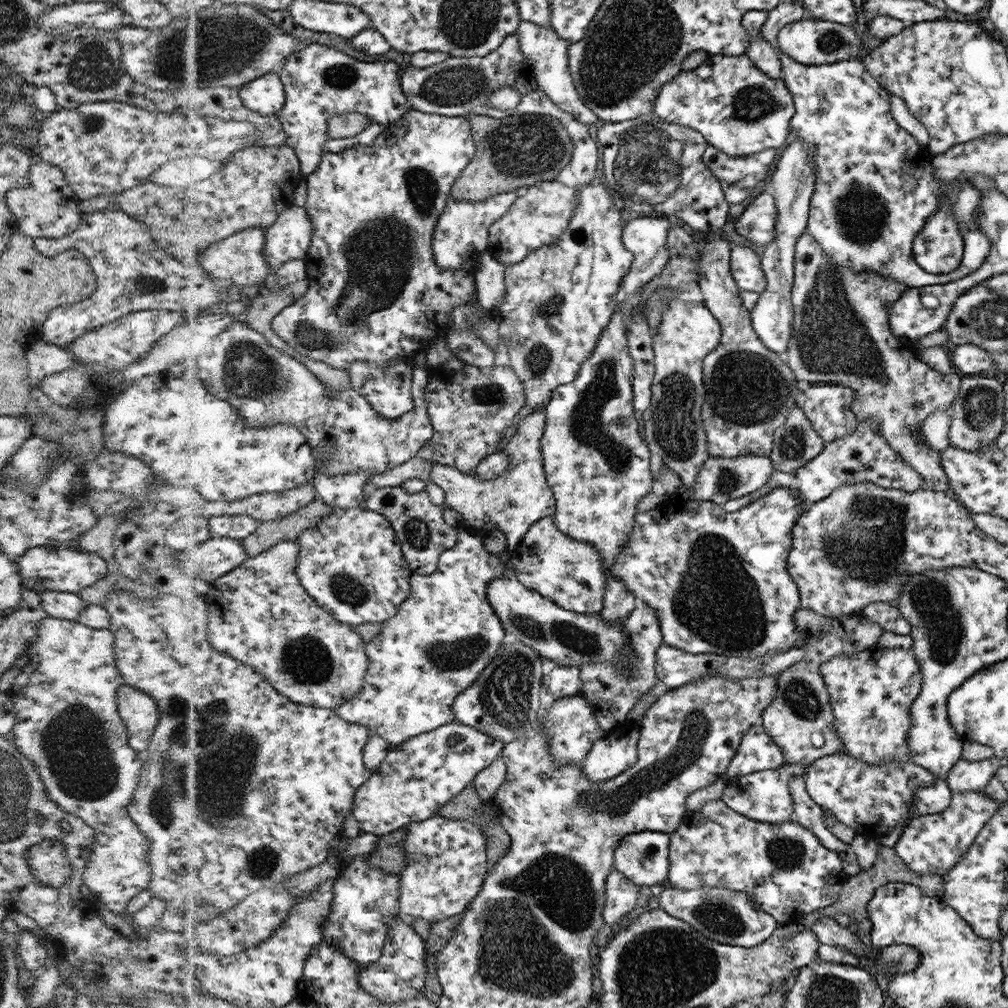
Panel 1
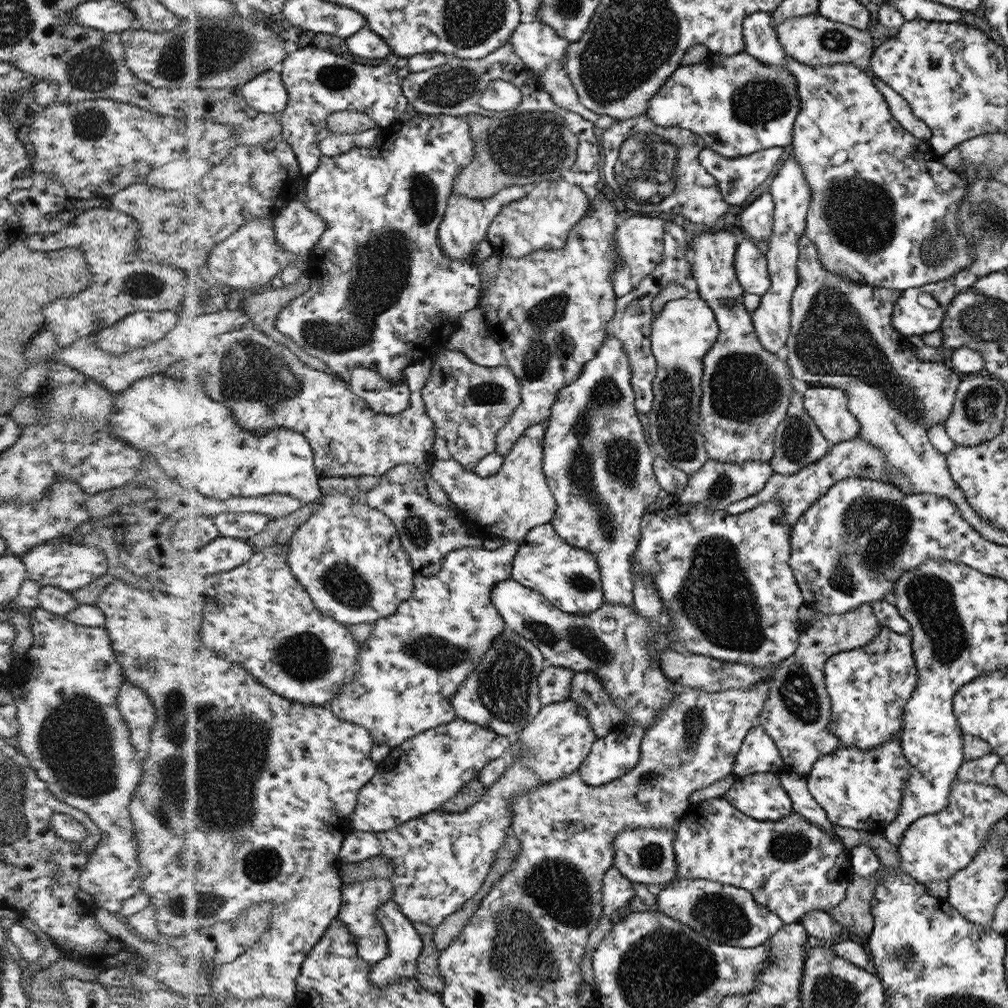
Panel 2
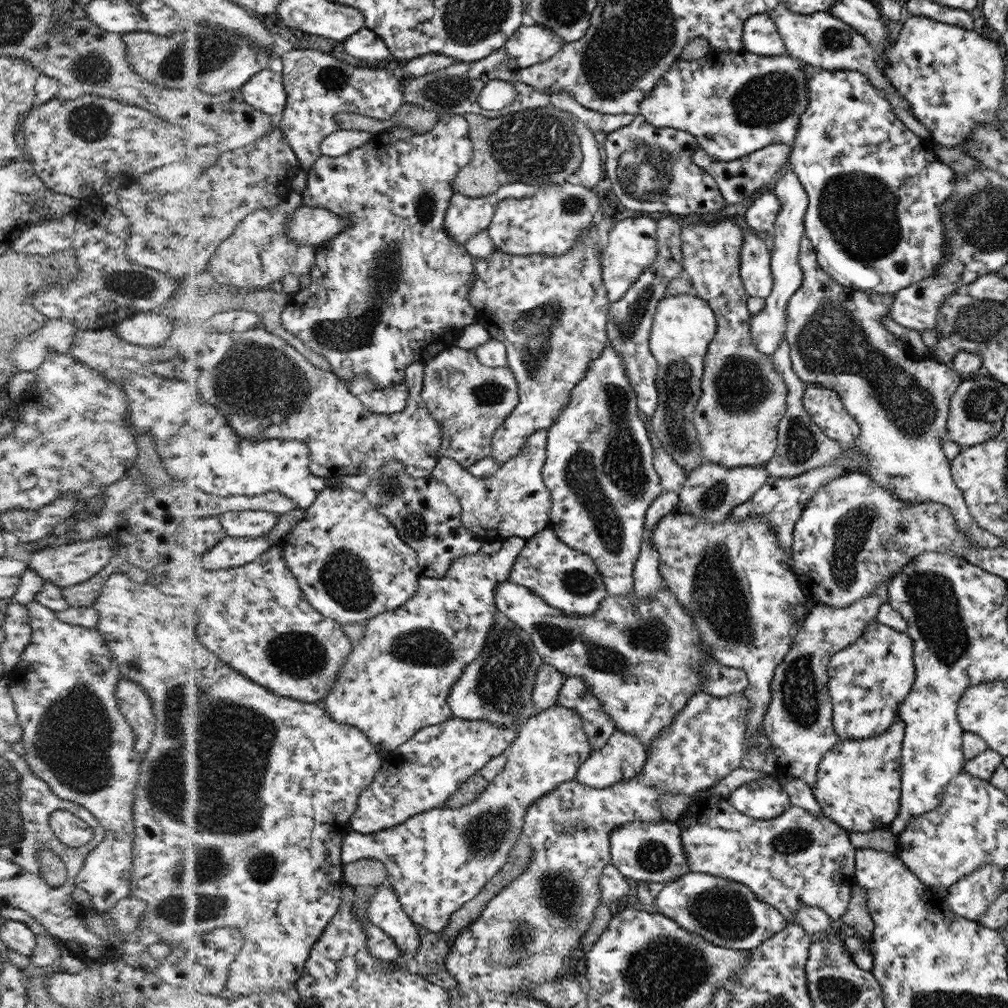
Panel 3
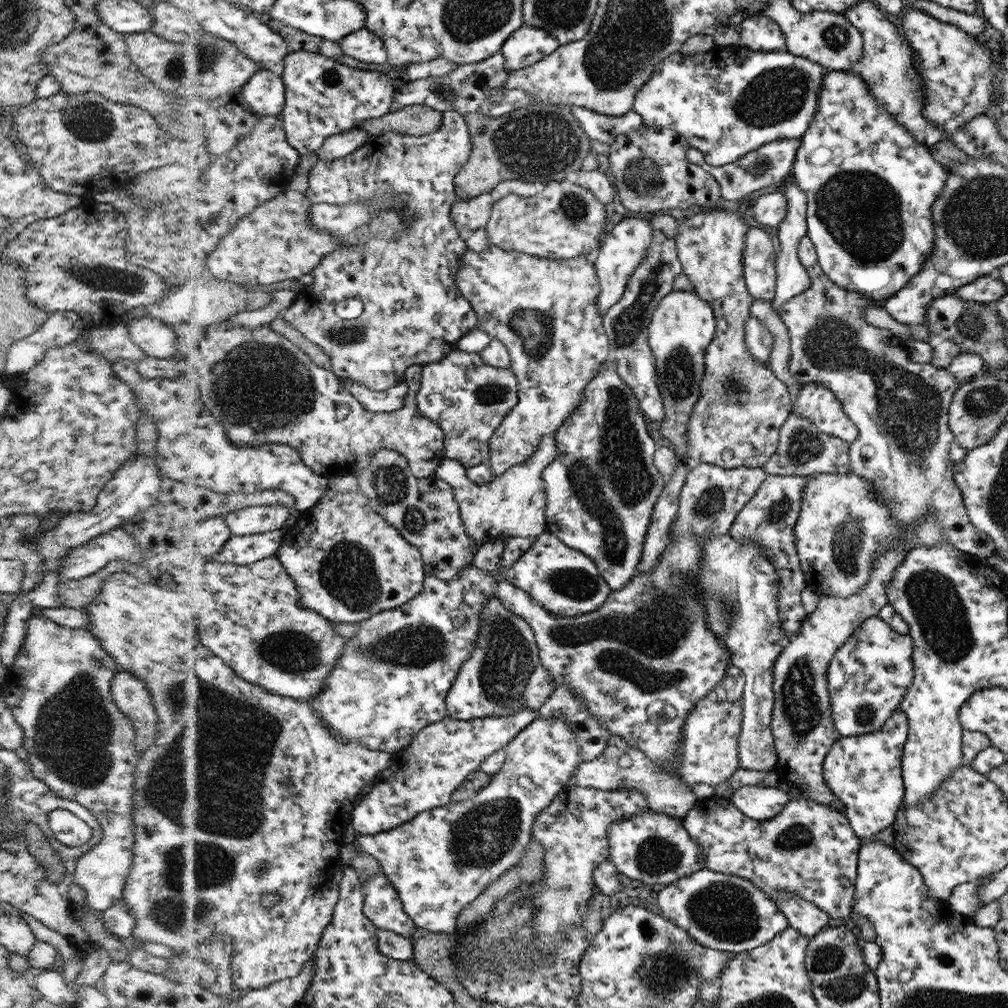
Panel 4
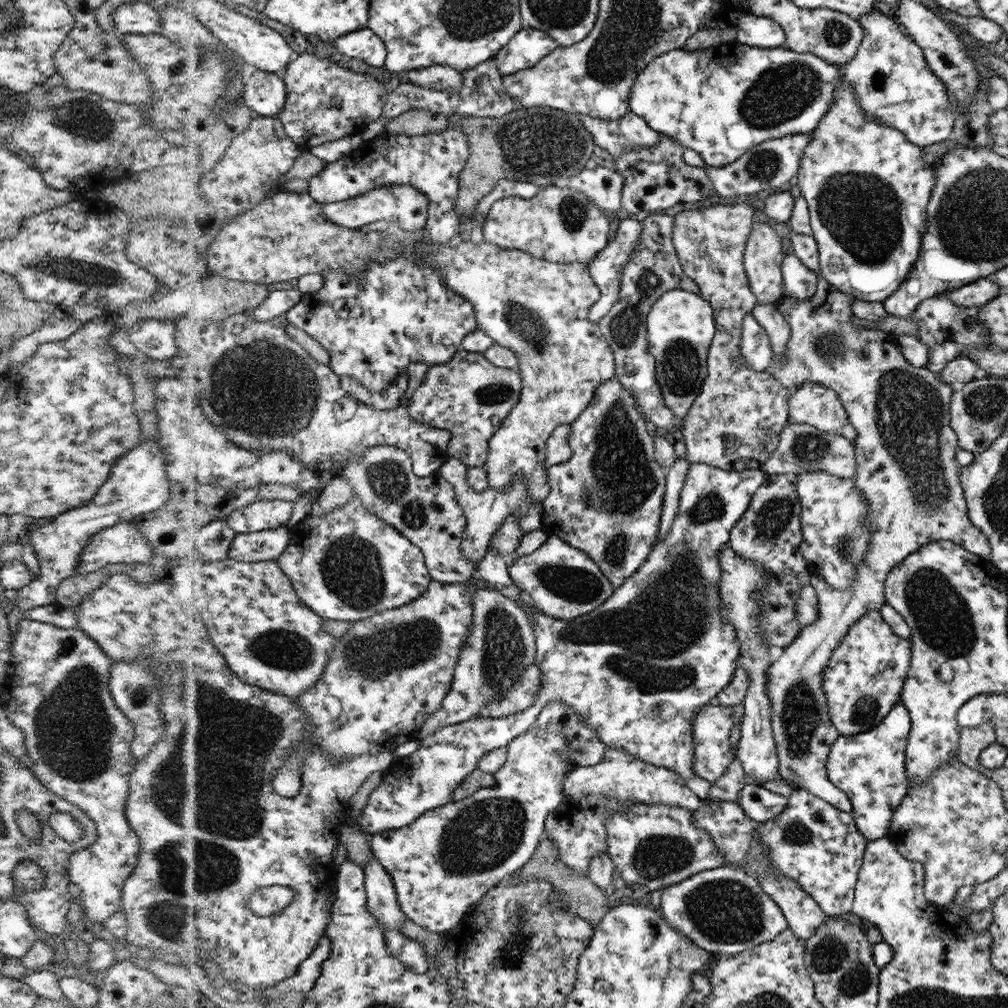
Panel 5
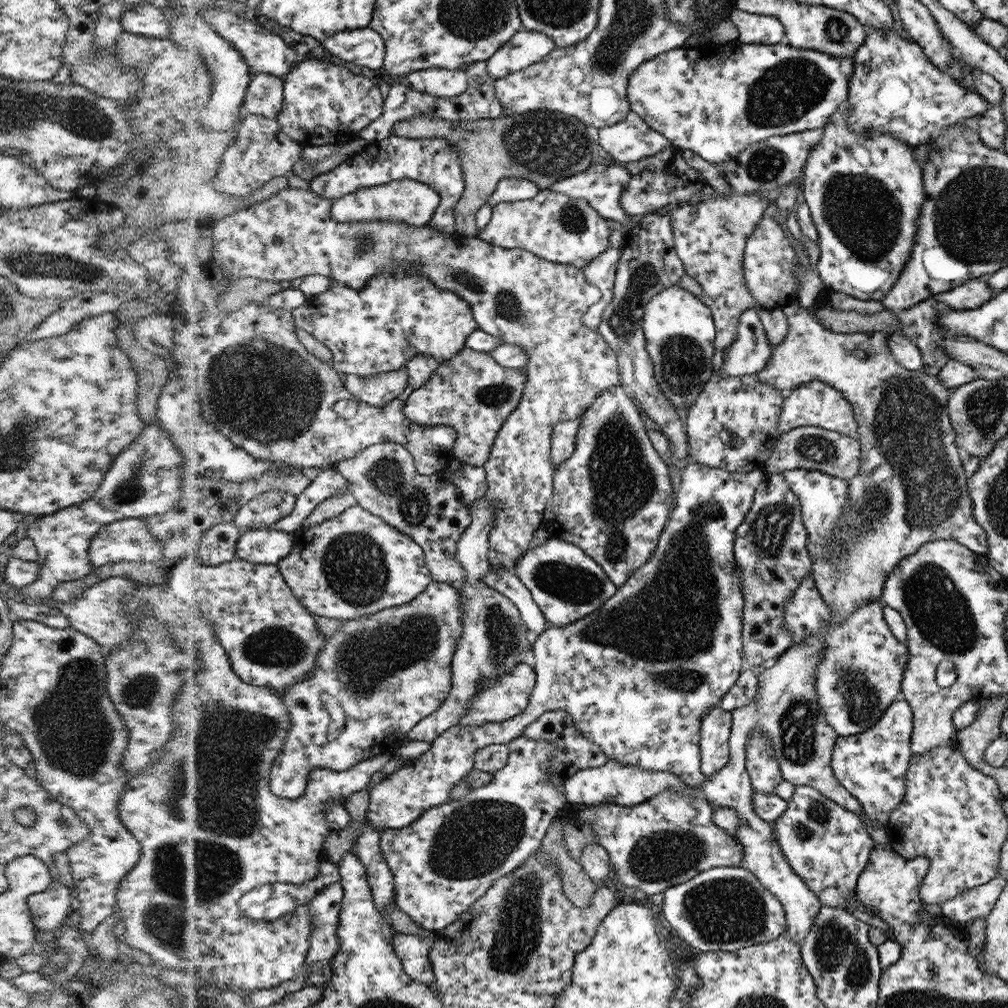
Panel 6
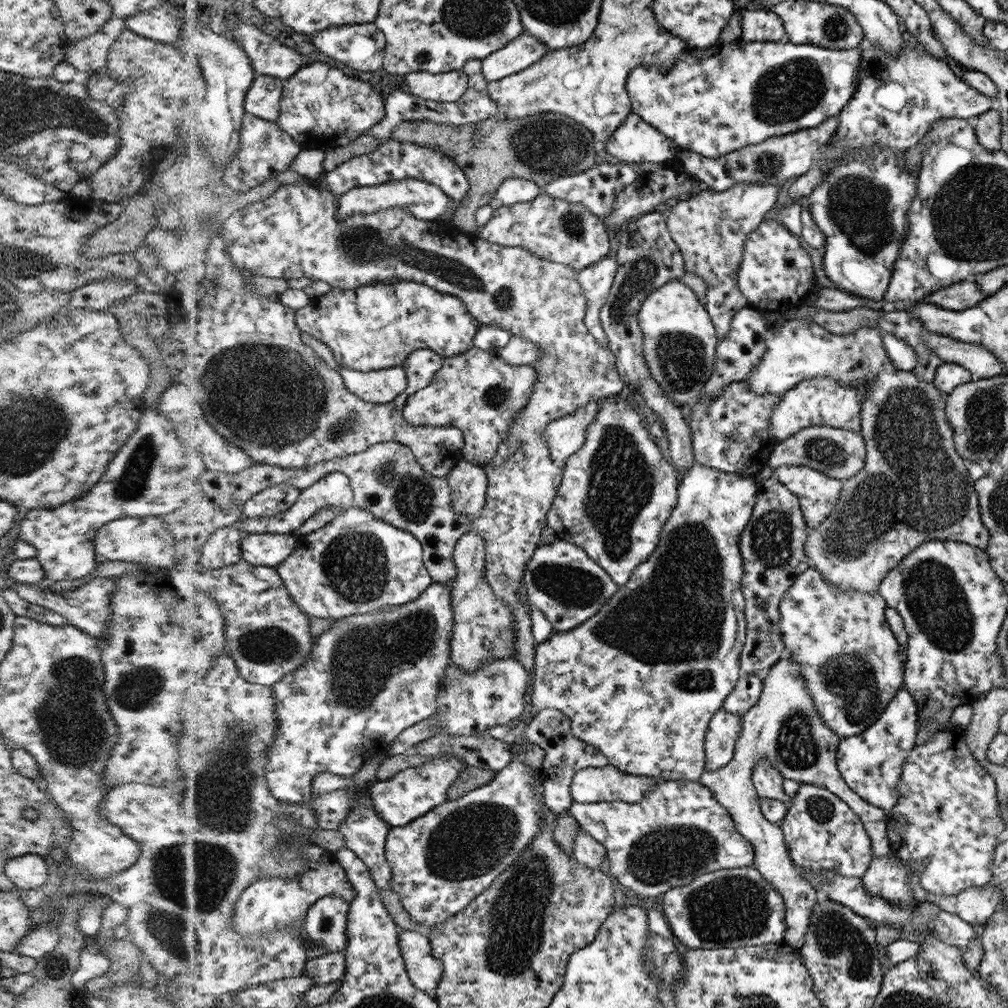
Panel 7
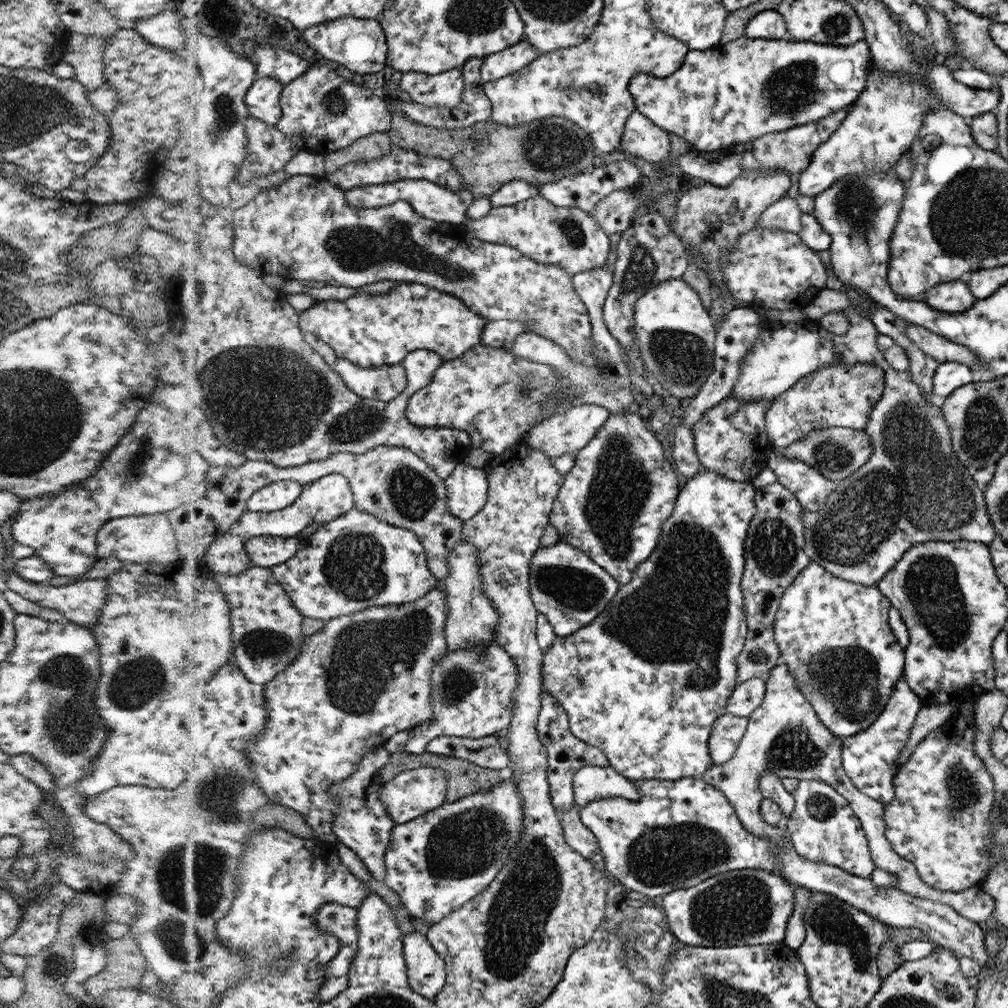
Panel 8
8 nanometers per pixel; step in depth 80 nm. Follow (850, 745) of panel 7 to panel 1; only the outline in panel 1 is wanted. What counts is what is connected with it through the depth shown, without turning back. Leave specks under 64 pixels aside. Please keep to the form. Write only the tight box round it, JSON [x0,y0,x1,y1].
[803,750,934,841]

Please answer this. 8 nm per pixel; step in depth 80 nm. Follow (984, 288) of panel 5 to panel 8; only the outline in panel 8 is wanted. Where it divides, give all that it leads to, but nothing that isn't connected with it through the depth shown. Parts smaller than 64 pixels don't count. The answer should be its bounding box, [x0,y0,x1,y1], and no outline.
[923,278,977,313]

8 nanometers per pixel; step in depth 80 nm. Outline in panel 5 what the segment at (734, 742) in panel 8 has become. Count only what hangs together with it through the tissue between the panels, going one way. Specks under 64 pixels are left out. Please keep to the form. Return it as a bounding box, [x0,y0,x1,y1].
[692,702,736,782]

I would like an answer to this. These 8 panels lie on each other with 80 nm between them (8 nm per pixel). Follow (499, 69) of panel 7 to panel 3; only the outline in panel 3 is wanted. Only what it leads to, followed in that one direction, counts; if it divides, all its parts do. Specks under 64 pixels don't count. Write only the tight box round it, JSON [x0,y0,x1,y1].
[503,22,564,70]

